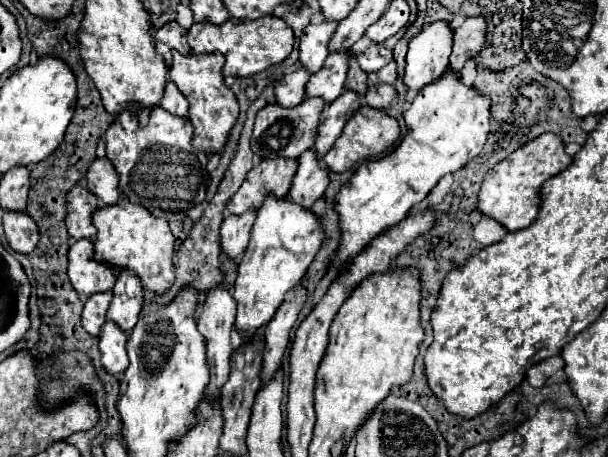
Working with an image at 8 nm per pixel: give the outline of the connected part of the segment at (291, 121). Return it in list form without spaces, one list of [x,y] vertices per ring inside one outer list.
[[[314,97],[314,99],[304,99],[298,107],[294,109],[282,109],[274,105],[266,105],[258,115],[254,123],[254,133],[252,133],[252,153],[260,155],[262,159],[298,159],[306,149],[312,147],[312,139],[316,137],[316,123],[320,121],[320,111],[324,109],[324,101]]]

